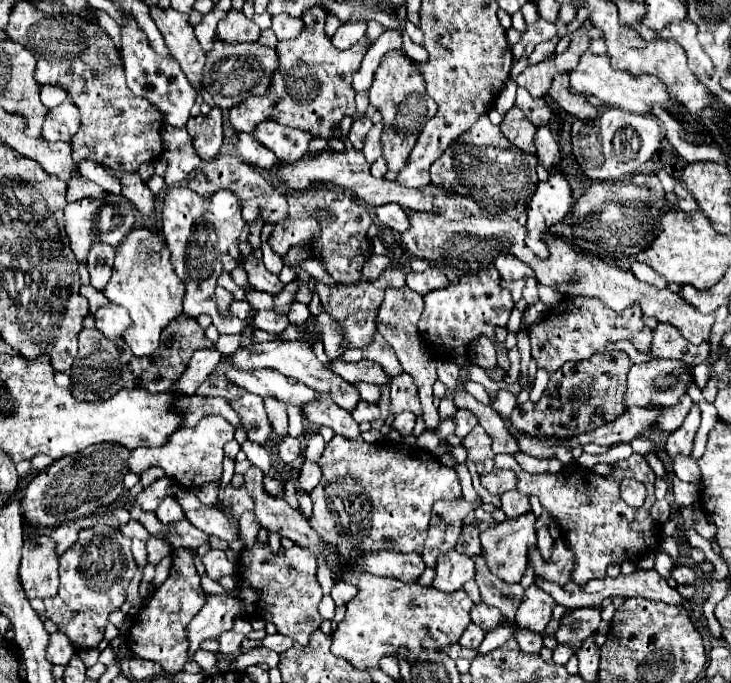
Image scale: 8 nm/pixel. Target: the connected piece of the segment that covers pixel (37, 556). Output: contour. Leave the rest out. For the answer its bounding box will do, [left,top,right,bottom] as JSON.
[19,535,59,601]

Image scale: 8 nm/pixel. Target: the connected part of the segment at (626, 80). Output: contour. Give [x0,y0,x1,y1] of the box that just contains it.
[567,51,673,117]

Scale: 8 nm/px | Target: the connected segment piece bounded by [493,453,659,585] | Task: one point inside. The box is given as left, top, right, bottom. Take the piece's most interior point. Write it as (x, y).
(599, 526)

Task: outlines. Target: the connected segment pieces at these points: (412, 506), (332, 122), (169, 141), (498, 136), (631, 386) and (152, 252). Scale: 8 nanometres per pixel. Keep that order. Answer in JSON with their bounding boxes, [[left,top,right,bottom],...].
[[309,435,461,559],[229,5,367,139],[163,127,201,187],[431,113,539,217],[627,359,693,407],[103,227,185,357]]

